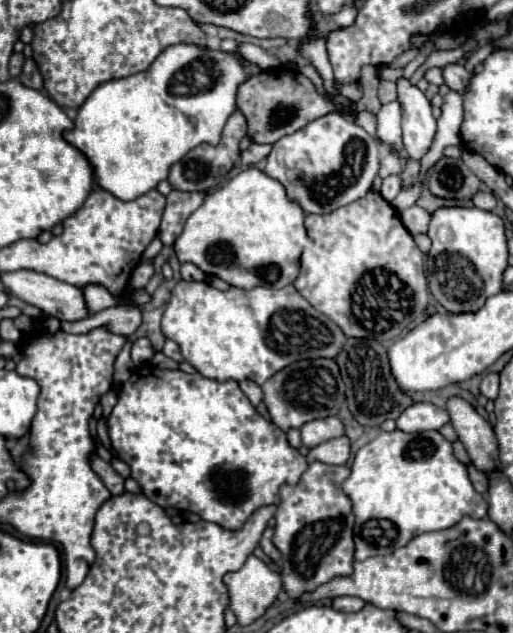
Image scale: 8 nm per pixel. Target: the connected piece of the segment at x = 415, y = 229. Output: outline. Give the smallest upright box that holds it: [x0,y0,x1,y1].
[399,203,431,236]

